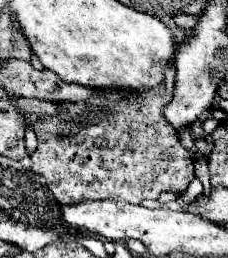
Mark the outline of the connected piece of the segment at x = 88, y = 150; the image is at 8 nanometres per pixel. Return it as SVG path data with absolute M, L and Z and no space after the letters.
M170 63L166 67L166 83L158 89L146 93L126 91L132 97L138 95L138 103L130 101L128 105L128 117L120 105L110 101L110 97L90 97L90 101L78 103L64 101L60 103L62 109L58 115L34 123L32 129L38 137L38 147L30 156L31 170L46 177L46 183L60 205L86 199L122 199L128 203L142 203L144 199L158 199L164 191L182 193L188 189L194 177L194 153L180 145L178 131L164 119L164 107L172 101L174 93L174 77L176 69L174 63Z

